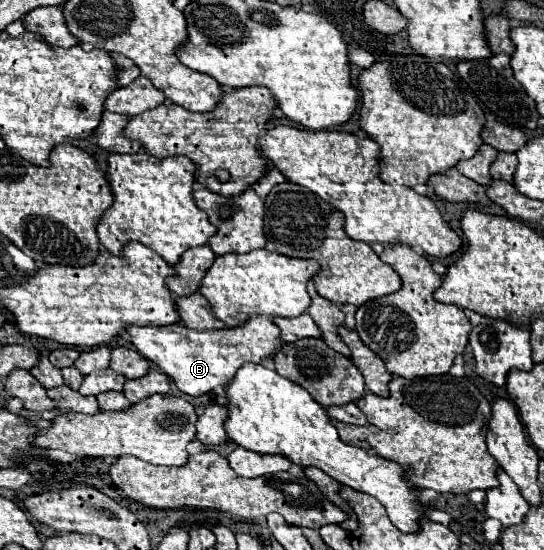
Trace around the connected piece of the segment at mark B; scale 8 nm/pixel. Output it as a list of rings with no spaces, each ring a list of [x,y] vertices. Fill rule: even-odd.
[[[257,314],[247,318],[241,326],[221,328],[221,330],[193,330],[193,328],[183,326],[183,324],[167,324],[167,326],[127,324],[125,330],[129,334],[129,340],[137,348],[137,352],[141,356],[145,356],[147,360],[155,362],[161,368],[161,372],[167,374],[181,392],[191,394],[191,396],[201,396],[201,394],[215,390],[217,386],[225,386],[241,364],[245,364],[245,362],[259,364],[263,358],[273,358],[279,350],[279,328],[271,322],[269,316],[257,316]]]

